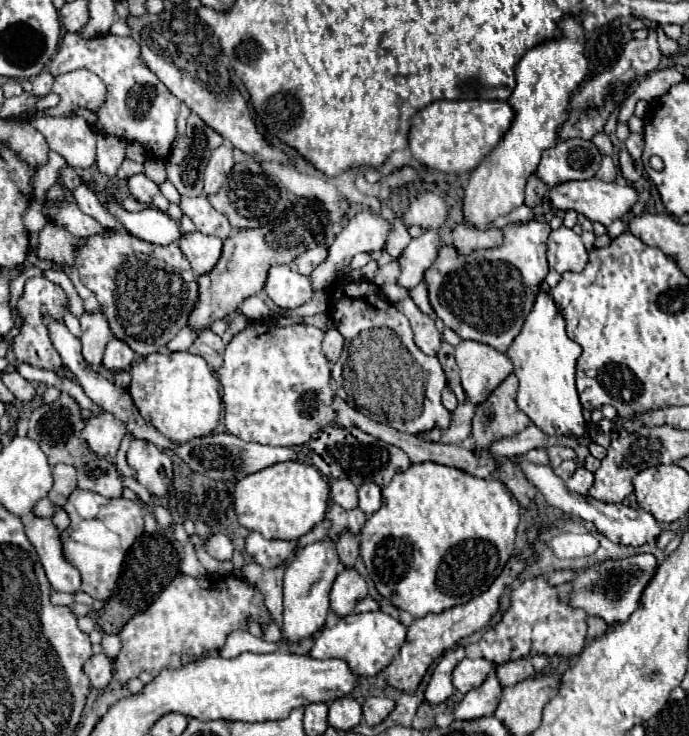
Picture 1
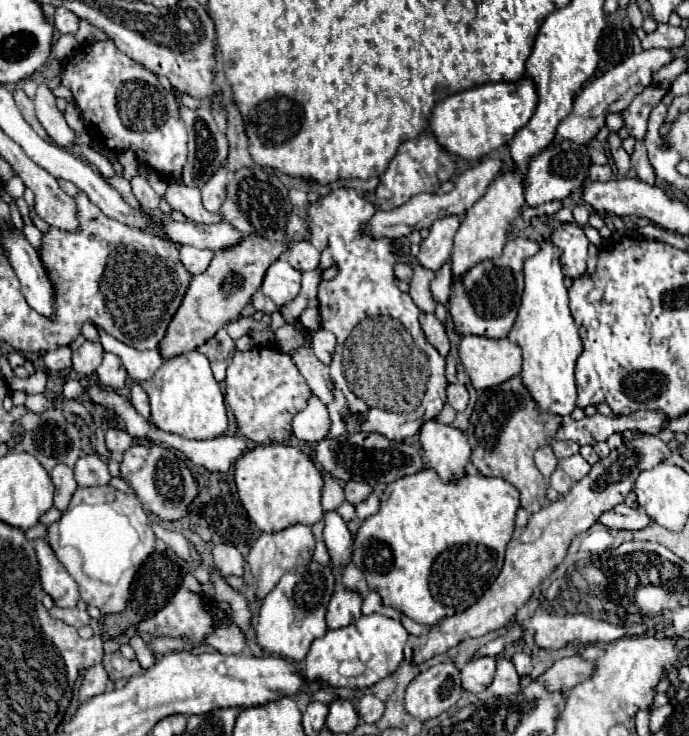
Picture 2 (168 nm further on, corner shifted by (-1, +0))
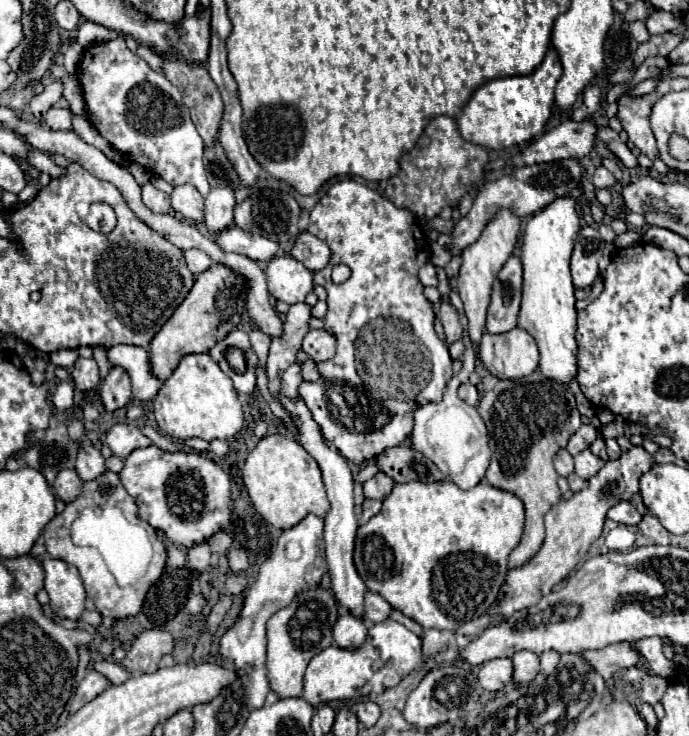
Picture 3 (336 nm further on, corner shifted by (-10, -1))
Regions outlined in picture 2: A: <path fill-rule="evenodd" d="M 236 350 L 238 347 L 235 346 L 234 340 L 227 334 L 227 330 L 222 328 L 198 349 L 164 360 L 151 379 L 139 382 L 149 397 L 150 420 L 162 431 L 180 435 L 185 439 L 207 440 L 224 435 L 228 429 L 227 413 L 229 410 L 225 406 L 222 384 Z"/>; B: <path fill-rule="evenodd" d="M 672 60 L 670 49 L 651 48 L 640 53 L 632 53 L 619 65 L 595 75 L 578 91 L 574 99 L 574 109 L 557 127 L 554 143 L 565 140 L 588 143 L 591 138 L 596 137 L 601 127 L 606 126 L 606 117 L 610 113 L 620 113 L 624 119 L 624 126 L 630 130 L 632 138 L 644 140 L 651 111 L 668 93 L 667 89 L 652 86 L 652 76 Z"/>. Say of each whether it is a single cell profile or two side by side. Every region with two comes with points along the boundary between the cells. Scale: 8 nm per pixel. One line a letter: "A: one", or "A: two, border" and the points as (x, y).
A: two, border (195, 350), (198, 350), (208, 360), (212, 375), (221, 384)
B: two, border (651, 86), (647, 86), (621, 113)

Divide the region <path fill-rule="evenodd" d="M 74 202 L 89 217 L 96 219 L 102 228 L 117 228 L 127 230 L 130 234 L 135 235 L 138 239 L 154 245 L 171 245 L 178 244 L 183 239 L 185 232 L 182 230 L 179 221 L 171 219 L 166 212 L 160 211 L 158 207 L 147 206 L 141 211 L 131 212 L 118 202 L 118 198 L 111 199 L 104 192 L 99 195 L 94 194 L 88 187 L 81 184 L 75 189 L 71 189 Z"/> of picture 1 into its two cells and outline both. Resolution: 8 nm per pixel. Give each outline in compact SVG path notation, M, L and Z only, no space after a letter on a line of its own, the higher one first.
M81 184L75 189L71 189L74 202L89 217L96 219L102 228L117 228L125 230L120 222L116 221L113 215L106 212L106 208L99 202L99 196L94 194L88 187Z
M104 192L98 196L107 214L113 215L127 232L142 241L154 243L154 245L171 245L172 243L178 244L184 237L185 232L179 221L171 219L158 207L147 206L141 211L131 212L118 202L118 198L111 199Z

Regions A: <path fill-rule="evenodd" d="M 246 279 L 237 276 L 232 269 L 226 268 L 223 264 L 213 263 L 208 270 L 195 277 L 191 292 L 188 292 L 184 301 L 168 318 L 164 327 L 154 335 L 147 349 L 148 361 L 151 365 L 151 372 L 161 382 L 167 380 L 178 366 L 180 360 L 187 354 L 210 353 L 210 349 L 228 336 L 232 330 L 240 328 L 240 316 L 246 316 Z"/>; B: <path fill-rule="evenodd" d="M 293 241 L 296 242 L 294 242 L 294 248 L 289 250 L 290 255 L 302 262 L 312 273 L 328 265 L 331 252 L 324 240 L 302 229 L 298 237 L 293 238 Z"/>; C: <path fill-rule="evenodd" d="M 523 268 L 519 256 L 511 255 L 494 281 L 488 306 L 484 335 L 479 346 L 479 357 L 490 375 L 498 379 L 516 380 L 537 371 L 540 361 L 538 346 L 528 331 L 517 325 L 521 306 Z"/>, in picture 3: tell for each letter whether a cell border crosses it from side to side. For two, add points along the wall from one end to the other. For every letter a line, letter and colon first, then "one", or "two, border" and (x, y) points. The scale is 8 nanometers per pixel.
A: one
B: one
C: two, border (517, 325), (510, 330), (499, 333), (485, 331)

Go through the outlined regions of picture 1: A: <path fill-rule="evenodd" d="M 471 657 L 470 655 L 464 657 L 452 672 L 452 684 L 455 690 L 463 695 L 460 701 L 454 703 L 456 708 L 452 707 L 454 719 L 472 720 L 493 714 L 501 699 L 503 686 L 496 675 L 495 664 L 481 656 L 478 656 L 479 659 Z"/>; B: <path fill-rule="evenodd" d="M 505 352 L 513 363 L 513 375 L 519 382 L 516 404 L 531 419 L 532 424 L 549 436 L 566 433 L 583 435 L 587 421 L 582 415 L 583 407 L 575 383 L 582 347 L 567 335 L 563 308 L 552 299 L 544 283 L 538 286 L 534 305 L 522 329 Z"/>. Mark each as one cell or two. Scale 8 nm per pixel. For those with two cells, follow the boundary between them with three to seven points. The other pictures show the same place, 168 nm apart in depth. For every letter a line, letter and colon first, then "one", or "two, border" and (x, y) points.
A: two, border (494, 672), (492, 671), (478, 686), (462, 694)
B: one

